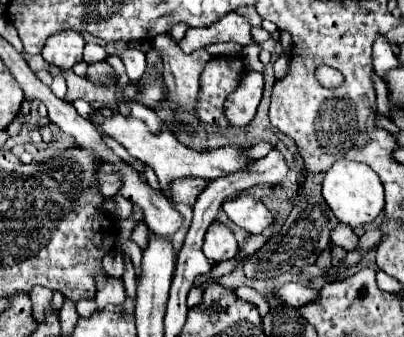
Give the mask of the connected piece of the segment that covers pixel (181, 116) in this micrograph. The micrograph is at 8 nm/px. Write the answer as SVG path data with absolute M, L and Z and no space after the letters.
M162 33L158 37L152 39L152 45L154 49L158 51L160 59L162 59L162 75L164 75L164 83L166 83L166 89L168 89L168 95L170 95L170 103L174 105L174 121L170 125L170 131L176 135L176 139L186 145L188 149L194 149L194 151L204 151L206 149L206 143L208 143L208 133L204 129L204 123L200 121L198 117L198 111L196 111L196 105L198 105L198 91L200 91L200 73L202 73L202 67L206 65L206 61L212 57L210 53L206 51L196 51L192 55L186 55L182 49L180 49L180 41L172 39L170 33Z

